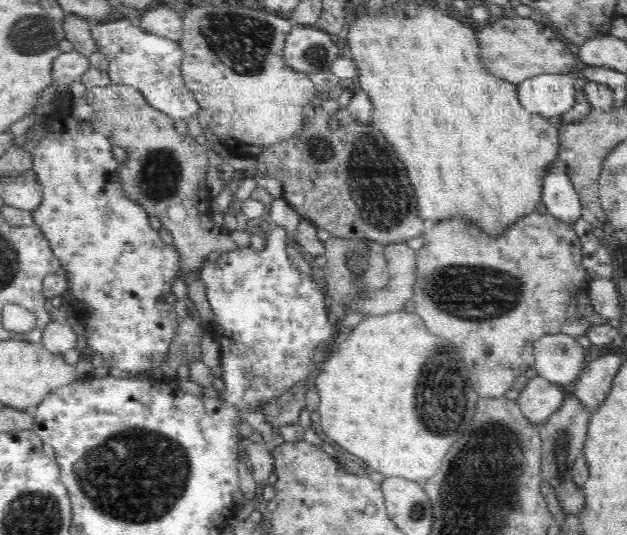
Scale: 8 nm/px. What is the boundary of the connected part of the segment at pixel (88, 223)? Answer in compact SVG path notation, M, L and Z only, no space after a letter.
M73 50L71 52L62 52L54 61L51 66L51 77L53 82L51 85L56 86L56 92L54 99L52 100L56 114L53 114L49 120L47 119L52 112L47 114L43 119L45 127L49 126L49 134L43 134L41 136L34 136L31 140L21 145L25 151L29 151L31 159L33 159L32 170L37 174L38 184L42 187L42 202L37 210L33 211L34 224L41 230L43 237L47 239L47 243L51 246L54 255L61 261L63 273L66 275L68 291L71 294L72 299L76 302L74 316L79 322L79 326L85 330L84 335L87 336L88 346L91 346L95 352L99 352L105 360L105 364L108 367L119 368L119 370L125 370L128 373L141 373L144 370L154 370L158 373L158 368L167 360L167 354L169 354L169 348L175 332L177 332L179 318L175 312L173 306L169 306L165 302L159 300L159 296L166 295L171 292L171 284L173 280L177 280L183 273L181 272L181 257L179 257L179 251L169 244L164 244L161 240L158 232L155 232L149 225L149 216L144 213L143 208L135 202L127 201L127 197L124 196L124 189L120 184L119 177L117 177L117 160L113 157L111 151L112 144L105 136L98 136L93 131L90 131L85 124L71 120L69 114L67 114L67 106L70 104L70 89L69 85L73 82L81 82L83 74L89 68L89 59L85 55Z

